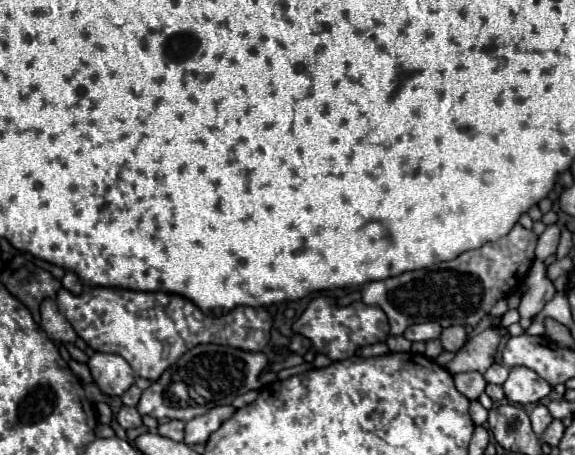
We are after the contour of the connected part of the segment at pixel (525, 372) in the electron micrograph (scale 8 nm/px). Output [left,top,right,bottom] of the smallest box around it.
[504,366,552,404]

